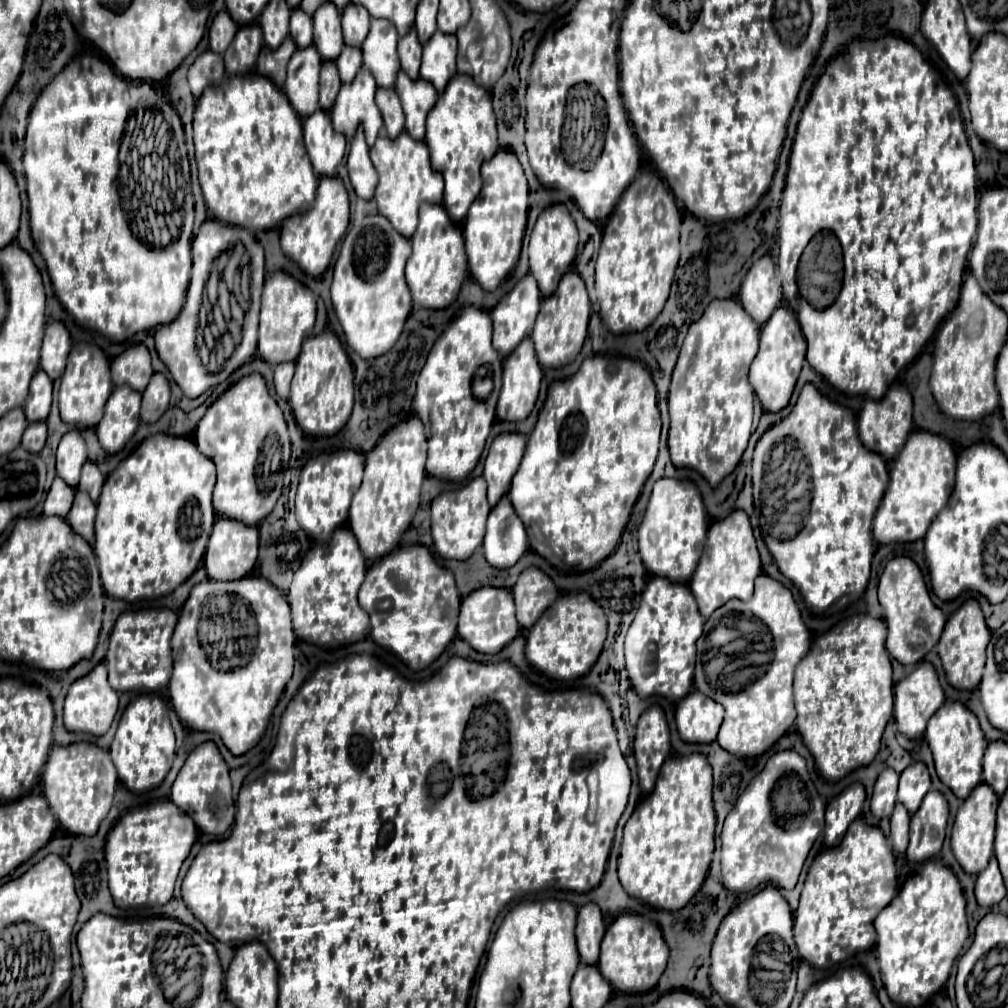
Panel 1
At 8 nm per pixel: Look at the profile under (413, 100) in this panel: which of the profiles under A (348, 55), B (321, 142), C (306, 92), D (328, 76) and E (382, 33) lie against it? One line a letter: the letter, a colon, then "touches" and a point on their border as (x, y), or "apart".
A: apart
B: apart
C: apart
D: apart
E: touches (396, 78)

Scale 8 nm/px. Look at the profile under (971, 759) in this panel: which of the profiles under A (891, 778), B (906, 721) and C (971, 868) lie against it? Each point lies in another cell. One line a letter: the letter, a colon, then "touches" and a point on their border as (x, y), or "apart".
A: apart
B: touches (931, 717)
C: touches (972, 790)

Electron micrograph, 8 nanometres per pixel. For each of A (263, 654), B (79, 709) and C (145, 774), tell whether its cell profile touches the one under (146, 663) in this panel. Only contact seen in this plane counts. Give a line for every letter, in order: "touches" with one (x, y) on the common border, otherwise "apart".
A: touches (170, 651)
B: touches (107, 678)
C: touches (149, 692)

